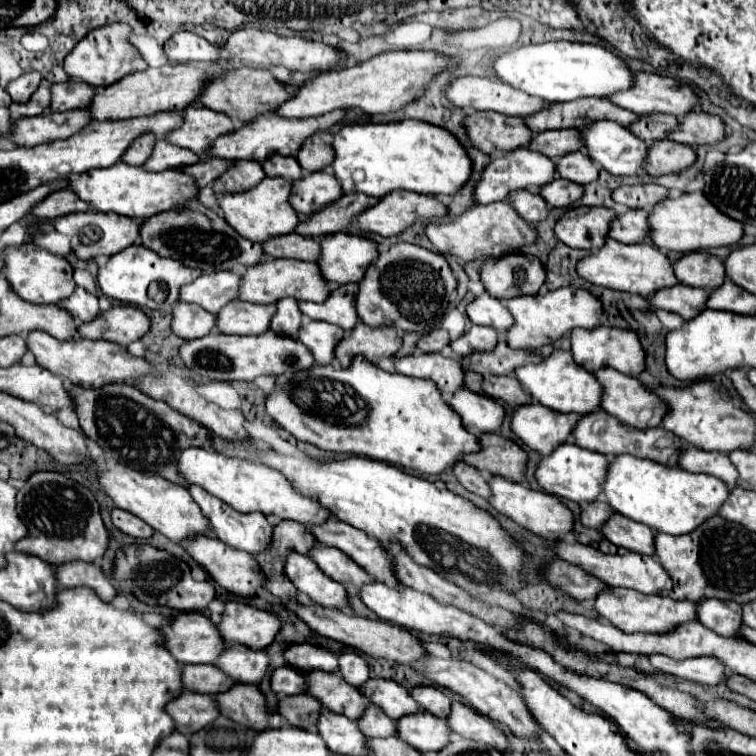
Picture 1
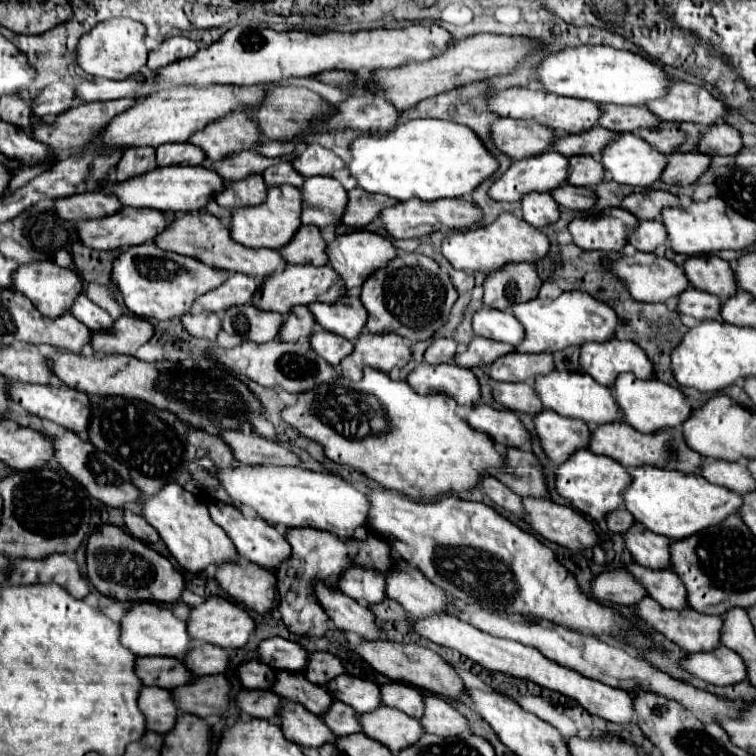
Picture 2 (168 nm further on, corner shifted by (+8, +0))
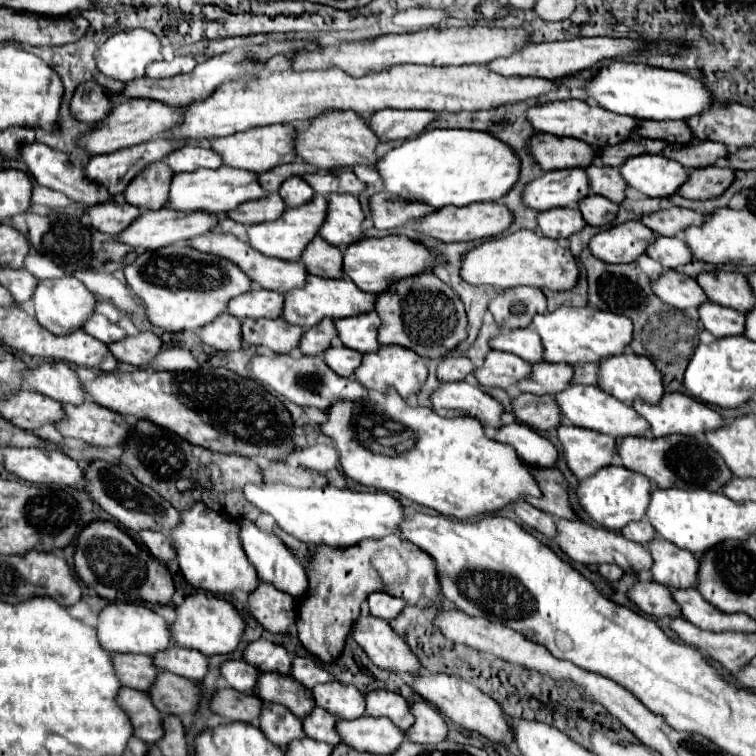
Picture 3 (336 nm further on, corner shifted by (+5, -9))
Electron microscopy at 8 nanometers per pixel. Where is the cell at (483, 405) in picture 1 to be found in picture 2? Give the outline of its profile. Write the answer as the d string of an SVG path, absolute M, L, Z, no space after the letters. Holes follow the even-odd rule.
M479 403L465 415L465 421L473 429L487 433L501 447L521 447L529 441L527 431L517 419L517 413L509 409L495 409L491 405Z

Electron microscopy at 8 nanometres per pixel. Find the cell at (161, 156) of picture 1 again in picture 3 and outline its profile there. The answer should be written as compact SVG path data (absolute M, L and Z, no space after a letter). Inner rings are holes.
M184 146L166 158L166 164L174 172L192 172L198 168L220 168L220 154L214 154L210 146Z

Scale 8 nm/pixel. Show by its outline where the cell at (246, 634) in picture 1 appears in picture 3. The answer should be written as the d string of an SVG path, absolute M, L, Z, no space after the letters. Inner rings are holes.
M194 592L184 598L180 606L176 606L176 620L172 626L172 642L182 648L200 650L204 656L212 654L228 654L236 650L242 634L244 634L244 620L236 612L236 608L226 602L224 598L216 598L206 592Z

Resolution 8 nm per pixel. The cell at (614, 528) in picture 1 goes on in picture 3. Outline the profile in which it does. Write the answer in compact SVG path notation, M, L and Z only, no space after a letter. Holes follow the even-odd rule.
M660 536L648 544L648 550L654 558L650 572L656 582L682 590L696 586L696 568L700 568L700 560L692 552L682 550Z

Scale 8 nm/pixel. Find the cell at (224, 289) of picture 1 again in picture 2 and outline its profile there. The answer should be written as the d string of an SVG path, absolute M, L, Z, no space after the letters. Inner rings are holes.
M233 273L217 289L211 289L211 293L197 297L195 305L203 311L223 313L233 305L249 303L255 289L257 289L257 279L247 277L243 273Z

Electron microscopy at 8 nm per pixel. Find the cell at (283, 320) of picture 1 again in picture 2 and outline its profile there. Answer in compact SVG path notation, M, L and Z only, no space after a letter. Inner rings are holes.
M293 307L289 315L285 315L281 329L279 329L279 339L281 341L299 341L301 337L309 337L313 333L315 319L309 313L307 307Z

